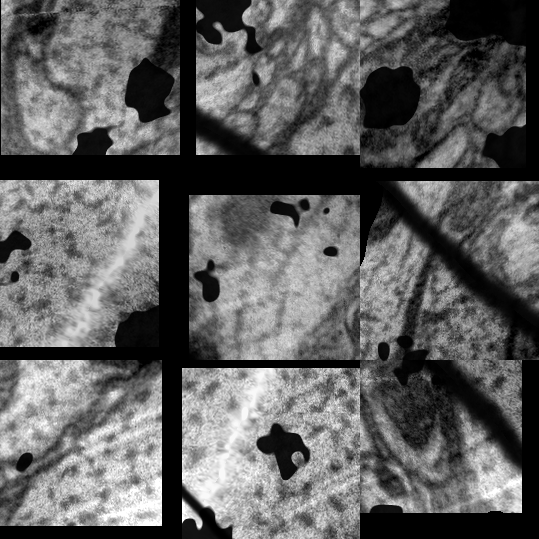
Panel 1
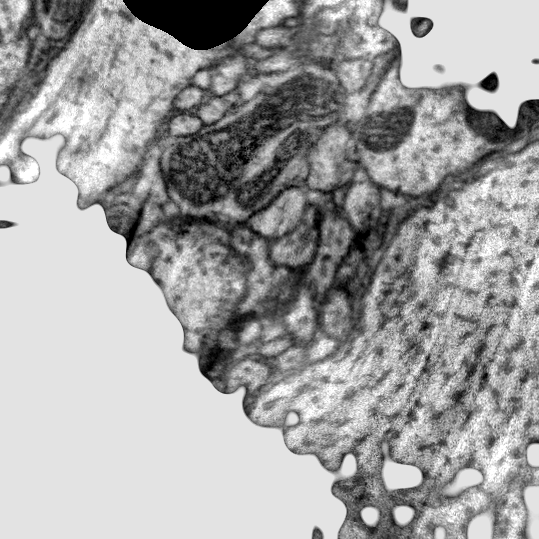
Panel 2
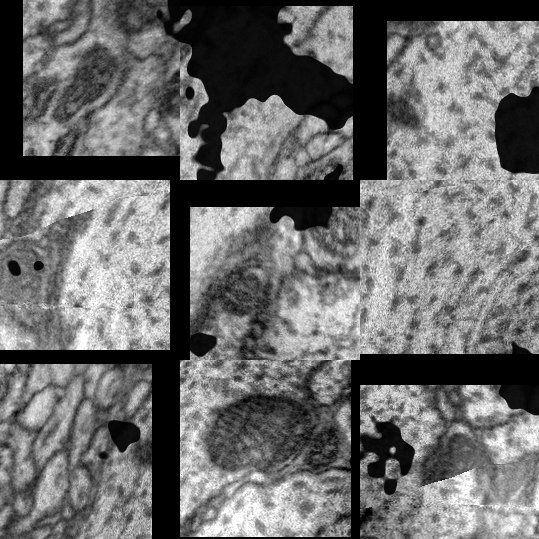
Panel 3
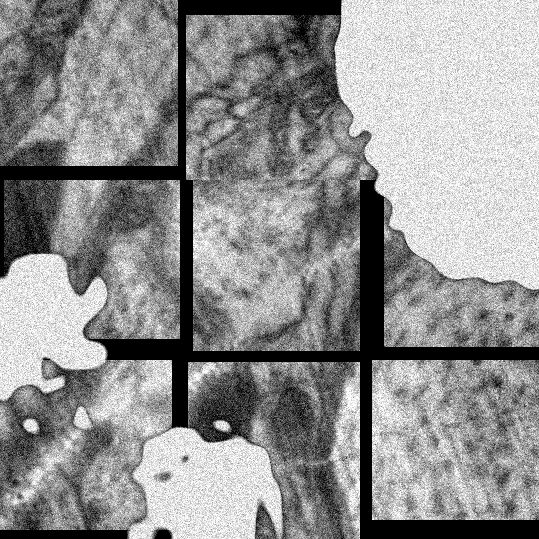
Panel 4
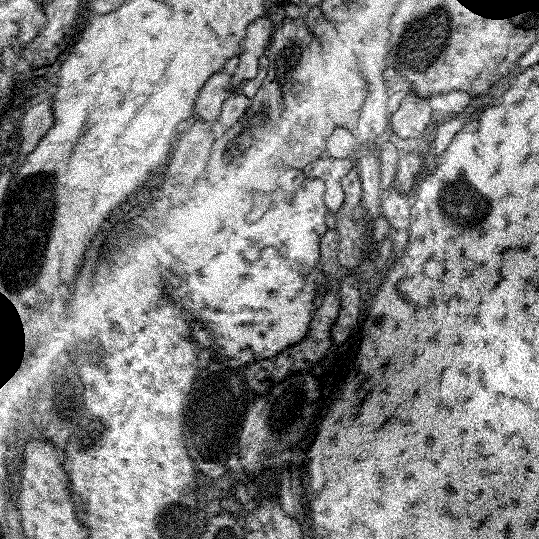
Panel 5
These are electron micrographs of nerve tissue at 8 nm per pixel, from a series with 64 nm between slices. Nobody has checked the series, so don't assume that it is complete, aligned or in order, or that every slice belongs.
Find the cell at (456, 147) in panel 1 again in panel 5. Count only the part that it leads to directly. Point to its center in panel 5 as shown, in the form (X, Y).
(343, 144)

